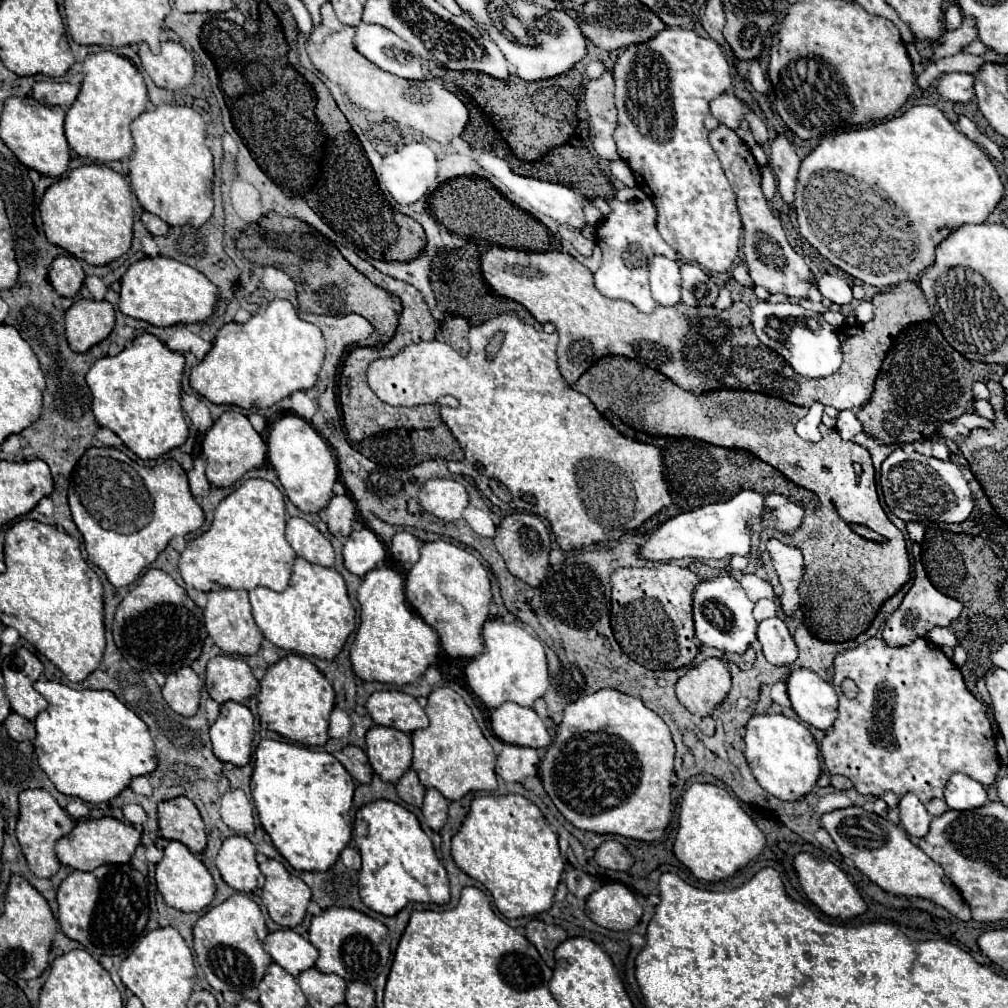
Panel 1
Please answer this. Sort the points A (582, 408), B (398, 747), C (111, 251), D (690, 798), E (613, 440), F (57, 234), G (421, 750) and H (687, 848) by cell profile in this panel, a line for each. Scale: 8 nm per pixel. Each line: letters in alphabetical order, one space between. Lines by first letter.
A E
B
C F
D H
G

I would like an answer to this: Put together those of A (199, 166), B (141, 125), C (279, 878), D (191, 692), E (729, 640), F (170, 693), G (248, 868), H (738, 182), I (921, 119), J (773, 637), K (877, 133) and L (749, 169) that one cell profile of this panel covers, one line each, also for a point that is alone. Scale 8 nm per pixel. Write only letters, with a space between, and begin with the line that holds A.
A B
C
D F
E
G
H L
I K
J

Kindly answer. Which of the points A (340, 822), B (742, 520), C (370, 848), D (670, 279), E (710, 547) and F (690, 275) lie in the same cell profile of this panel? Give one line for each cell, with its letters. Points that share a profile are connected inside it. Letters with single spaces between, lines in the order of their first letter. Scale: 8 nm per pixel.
A
B E
C
D
F

